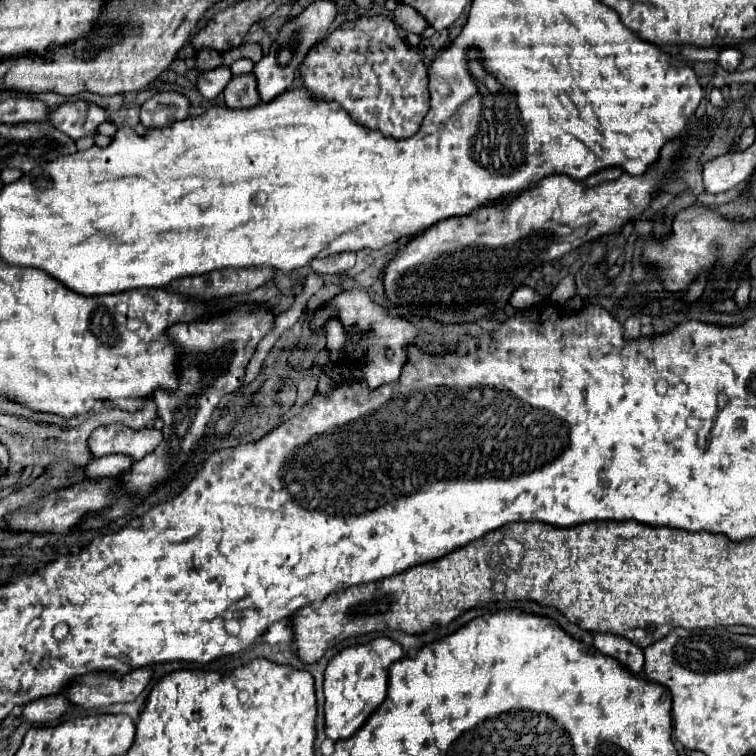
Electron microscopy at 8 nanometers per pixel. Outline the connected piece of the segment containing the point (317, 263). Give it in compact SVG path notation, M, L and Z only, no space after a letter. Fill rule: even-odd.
M344 252L338 256L328 256L326 260L312 260L310 266L316 274L344 274L348 272L356 262L356 254Z

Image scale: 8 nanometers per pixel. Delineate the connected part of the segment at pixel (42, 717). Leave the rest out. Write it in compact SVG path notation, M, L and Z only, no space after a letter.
M64 694L46 696L46 698L38 698L26 704L22 710L22 718L28 722L48 722L48 720L60 718L70 708L72 708L72 702Z

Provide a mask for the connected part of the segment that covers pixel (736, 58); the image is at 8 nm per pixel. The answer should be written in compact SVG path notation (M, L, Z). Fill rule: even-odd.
M730 48L730 50L722 50L722 52L720 52L718 62L722 64L722 68L724 68L724 70L736 70L736 68L740 66L742 58L744 58L744 54L742 54L740 50Z

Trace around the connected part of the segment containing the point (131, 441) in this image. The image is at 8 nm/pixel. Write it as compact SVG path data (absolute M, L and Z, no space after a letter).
M108 424L96 428L88 438L90 452L100 458L108 454L128 454L134 460L142 460L162 440L162 432L154 428L130 430L124 424Z

